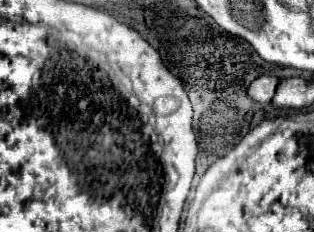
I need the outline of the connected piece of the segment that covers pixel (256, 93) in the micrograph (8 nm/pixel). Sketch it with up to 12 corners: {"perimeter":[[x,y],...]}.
{"perimeter":[[274,76],[256,78],[248,96],[256,102],[270,102],[278,88]]}

